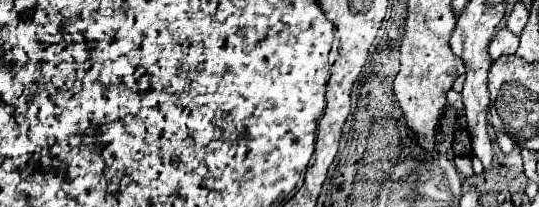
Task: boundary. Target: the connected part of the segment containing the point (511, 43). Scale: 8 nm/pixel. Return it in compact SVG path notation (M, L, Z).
M500 30L492 38L492 42L488 46L488 54L494 62L504 54L514 54L516 48L518 48L518 38L512 38L512 34L508 34L508 30Z

